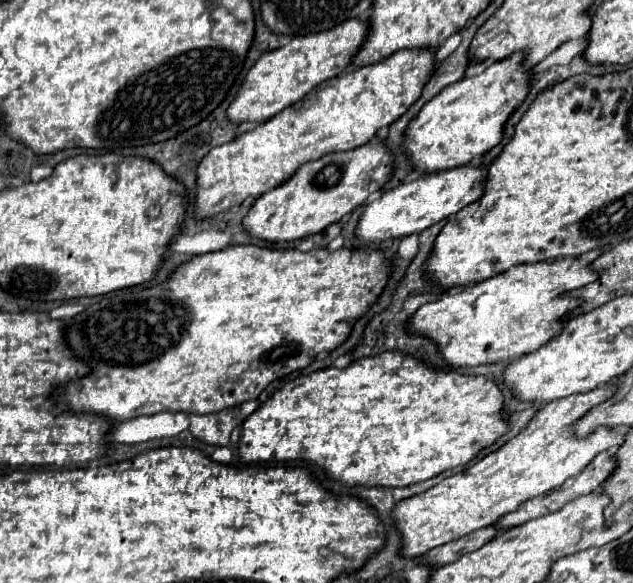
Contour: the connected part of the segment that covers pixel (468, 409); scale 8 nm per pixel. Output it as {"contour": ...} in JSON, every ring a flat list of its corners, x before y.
{"contour":[[384,352,372,358,360,358,346,368,324,368,316,370,312,374,298,376,296,380,284,384,280,390,276,390,260,408,250,414,244,424,242,424,242,434,238,440,238,458,242,464,266,464,266,462,278,462,278,464,288,464,288,462,300,462,300,464,310,464,322,468,332,480,346,484,346,486,410,486,416,482,430,480,444,470,452,470,460,464,470,462,482,448,490,446,498,436,506,432,506,422,502,418,502,394,498,386,484,376,464,376,456,374,452,370,432,370,426,364,414,360,412,356,404,356,400,352]]}

